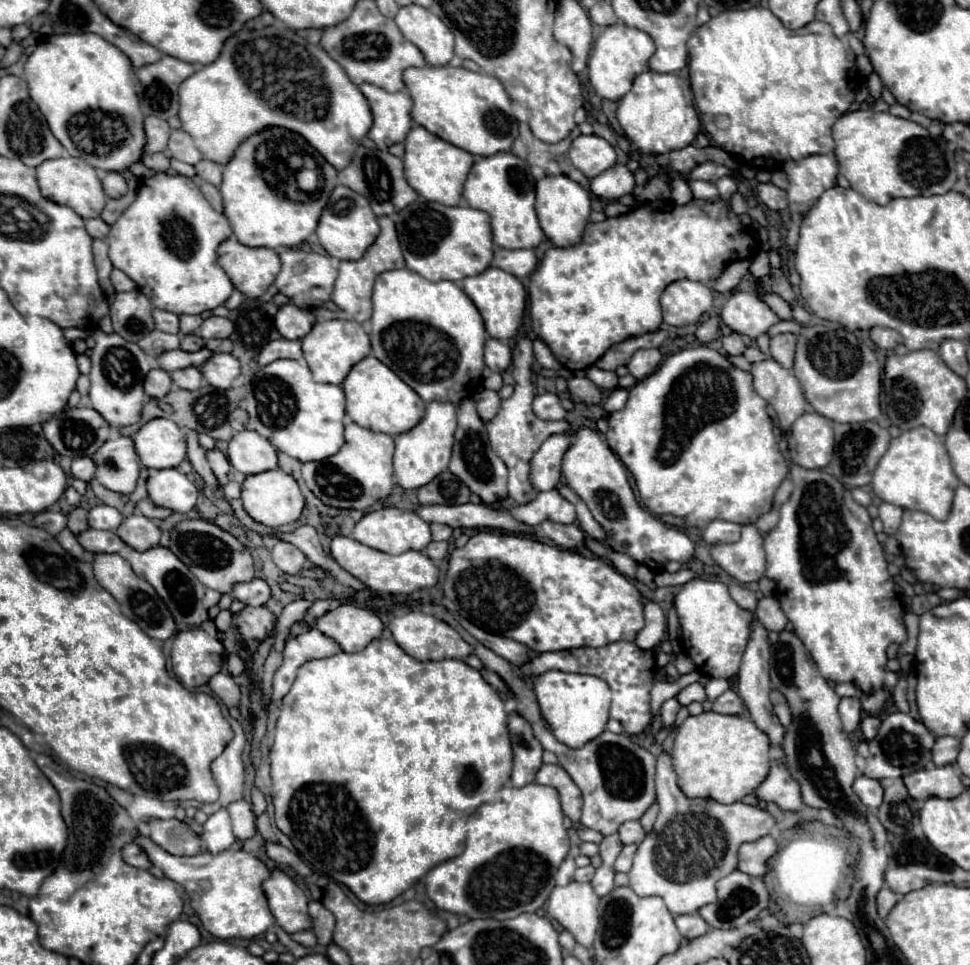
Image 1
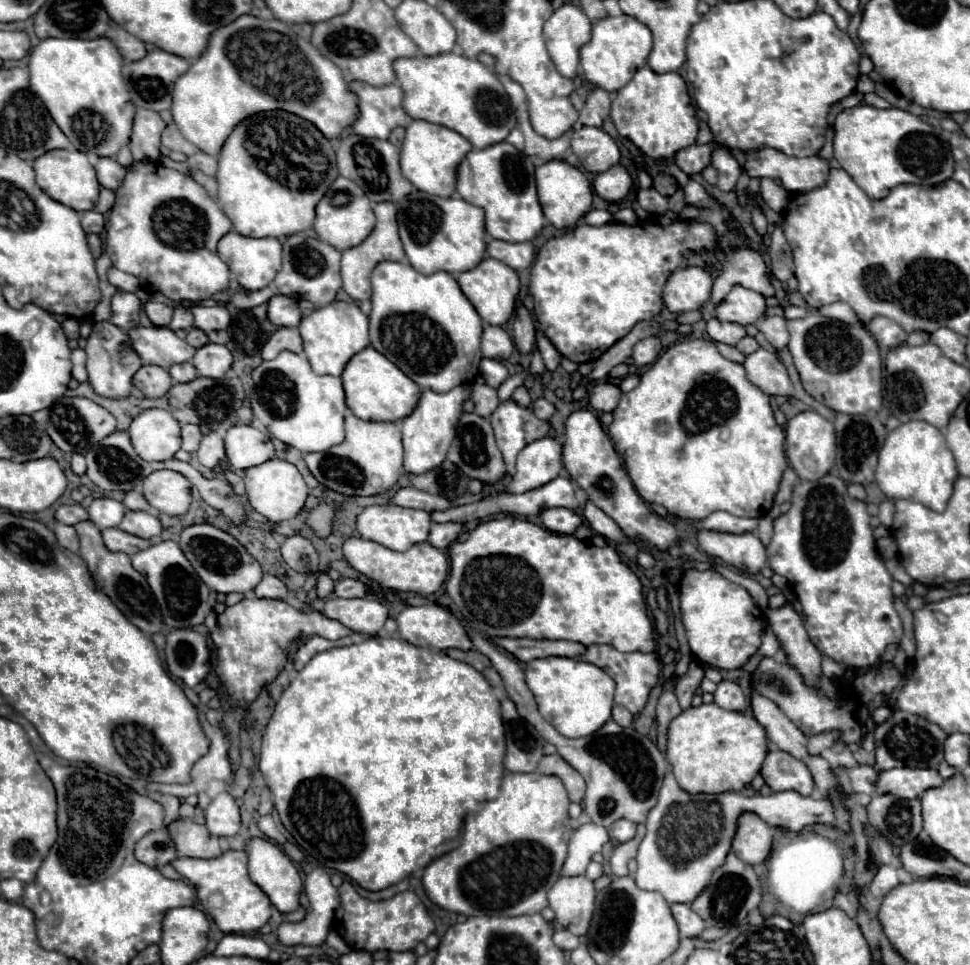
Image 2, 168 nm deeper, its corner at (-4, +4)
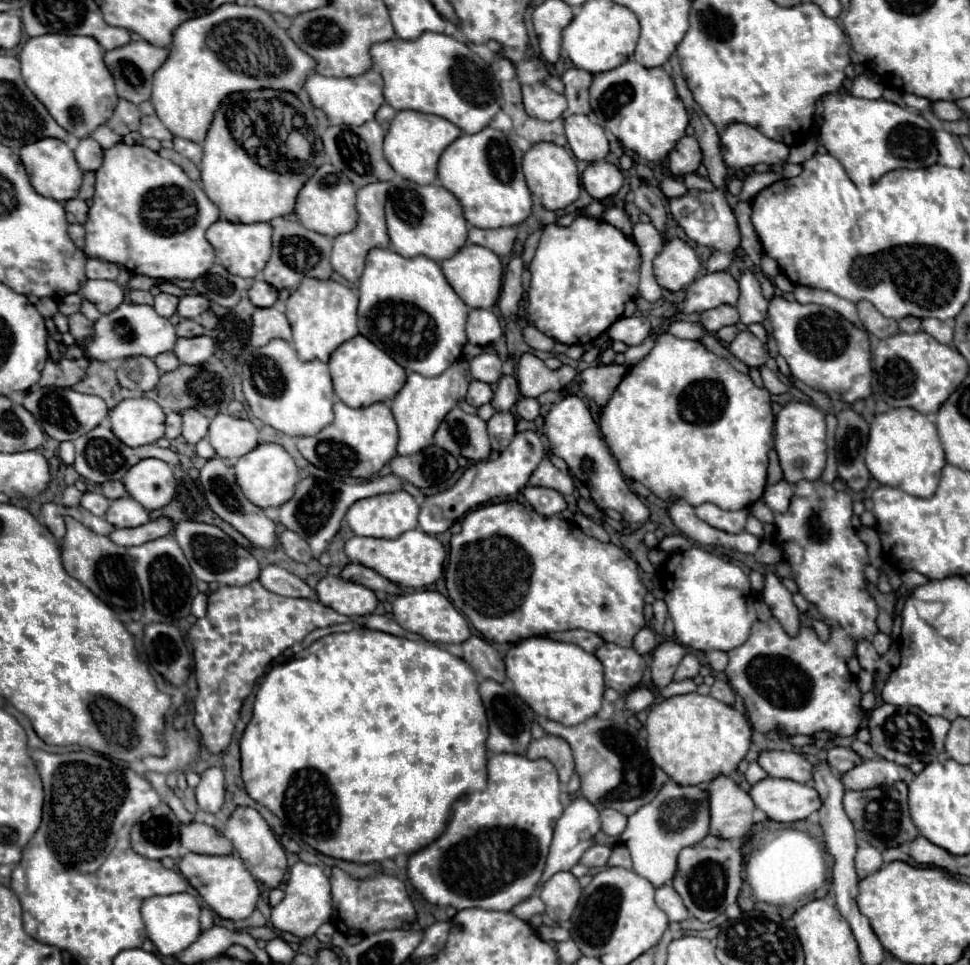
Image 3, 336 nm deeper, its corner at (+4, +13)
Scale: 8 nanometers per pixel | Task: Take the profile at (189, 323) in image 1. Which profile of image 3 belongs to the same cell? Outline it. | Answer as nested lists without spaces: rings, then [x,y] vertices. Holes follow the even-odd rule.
[[[159,293],[159,295],[155,295],[153,309],[163,317],[171,317],[175,313],[175,309],[177,309],[177,297],[167,295],[167,293]]]

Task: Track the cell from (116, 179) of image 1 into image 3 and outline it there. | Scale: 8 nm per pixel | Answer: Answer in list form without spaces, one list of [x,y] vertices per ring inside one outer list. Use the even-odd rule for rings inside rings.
[[[85,137],[79,141],[79,145],[75,149],[75,159],[77,159],[81,171],[97,171],[103,161],[103,149],[95,139]]]

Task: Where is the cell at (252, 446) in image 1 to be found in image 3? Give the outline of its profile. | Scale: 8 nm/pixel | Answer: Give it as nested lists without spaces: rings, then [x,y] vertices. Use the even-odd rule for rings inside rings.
[[[217,413],[217,417],[211,419],[207,439],[223,459],[237,459],[259,445],[257,429],[251,421],[235,419],[225,413]]]

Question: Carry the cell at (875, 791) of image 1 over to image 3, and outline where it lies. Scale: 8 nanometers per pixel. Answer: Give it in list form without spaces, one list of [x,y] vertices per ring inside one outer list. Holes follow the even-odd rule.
[[[831,747],[827,751],[827,763],[835,773],[845,773],[859,765],[863,759],[849,747]]]

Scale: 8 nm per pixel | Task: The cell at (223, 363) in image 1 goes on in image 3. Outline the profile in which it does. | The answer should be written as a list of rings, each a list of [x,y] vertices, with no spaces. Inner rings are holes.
[[[207,335],[191,337],[191,339],[177,339],[173,353],[185,365],[203,365],[215,353],[215,343]]]

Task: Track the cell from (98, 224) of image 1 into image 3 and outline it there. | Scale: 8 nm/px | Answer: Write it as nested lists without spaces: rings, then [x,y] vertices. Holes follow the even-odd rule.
[[[69,199],[69,201],[65,201],[63,207],[65,207],[69,223],[85,223],[89,207],[83,199]]]

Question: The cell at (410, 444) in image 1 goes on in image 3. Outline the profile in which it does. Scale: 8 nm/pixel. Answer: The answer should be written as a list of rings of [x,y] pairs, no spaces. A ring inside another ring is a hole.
[[[457,359],[445,373],[437,377],[421,377],[419,373],[411,373],[403,385],[403,389],[393,397],[391,411],[395,415],[399,427],[399,455],[413,455],[433,443],[433,435],[445,415],[465,397],[469,387],[469,363],[465,359]]]

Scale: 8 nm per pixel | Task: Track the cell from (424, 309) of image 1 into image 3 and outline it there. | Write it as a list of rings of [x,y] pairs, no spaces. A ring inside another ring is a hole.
[[[371,249],[359,281],[359,333],[395,359],[407,373],[437,377],[461,357],[461,349],[467,343],[465,321],[469,307],[449,289],[437,261],[423,255],[401,257],[391,249]]]

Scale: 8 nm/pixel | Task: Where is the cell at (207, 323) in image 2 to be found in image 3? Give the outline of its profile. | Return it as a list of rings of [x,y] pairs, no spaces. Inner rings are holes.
[[[183,295],[183,297],[179,297],[177,313],[183,319],[195,319],[201,313],[205,313],[207,309],[209,309],[209,301],[201,295]]]

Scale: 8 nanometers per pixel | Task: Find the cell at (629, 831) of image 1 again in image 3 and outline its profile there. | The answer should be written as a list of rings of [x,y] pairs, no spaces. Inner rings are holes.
[[[603,809],[599,813],[599,819],[601,819],[601,829],[607,835],[613,835],[613,837],[621,835],[623,829],[625,829],[625,825],[627,825],[627,817],[621,815],[621,813],[617,813],[615,809]]]

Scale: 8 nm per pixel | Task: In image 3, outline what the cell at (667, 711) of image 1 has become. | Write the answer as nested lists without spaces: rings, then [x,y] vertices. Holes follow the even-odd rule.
[[[689,653],[689,655],[685,655],[683,661],[679,663],[679,667],[677,667],[677,671],[675,671],[675,681],[691,679],[691,677],[695,677],[695,675],[699,673],[699,669],[701,669],[699,659],[697,659],[693,653]]]

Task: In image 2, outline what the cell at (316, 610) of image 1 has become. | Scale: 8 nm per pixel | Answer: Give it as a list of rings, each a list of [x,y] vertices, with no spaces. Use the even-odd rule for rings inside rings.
[[[341,578],[335,582],[335,596],[337,598],[365,598],[369,594],[369,588],[361,580]]]

